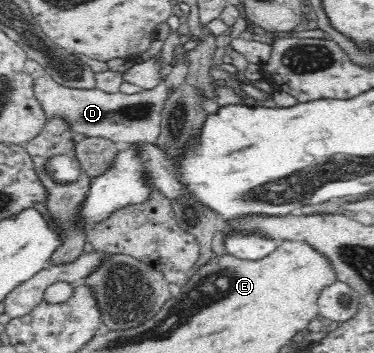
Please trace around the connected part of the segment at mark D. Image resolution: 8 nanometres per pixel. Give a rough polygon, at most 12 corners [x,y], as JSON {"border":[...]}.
{"border":[[36,60],[25,69],[48,118],[74,133],[155,145],[177,63],[153,90],[109,94],[59,85]]}

